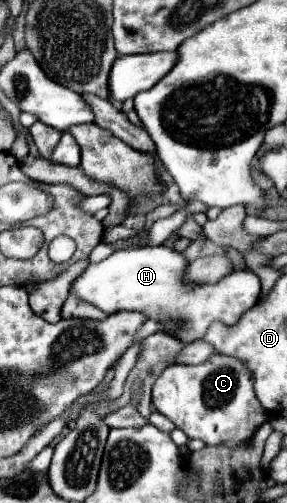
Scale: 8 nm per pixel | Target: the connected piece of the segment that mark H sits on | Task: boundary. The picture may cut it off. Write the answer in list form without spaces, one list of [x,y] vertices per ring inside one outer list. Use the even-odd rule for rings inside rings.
[[[142,246],[118,250],[100,264],[90,264],[72,284],[76,294],[112,314],[120,310],[142,312],[146,318],[162,322],[162,332],[180,342],[202,340],[212,322],[232,326],[250,310],[260,296],[260,278],[250,270],[236,270],[214,284],[198,284],[186,280],[188,260],[182,252],[168,246]]]

